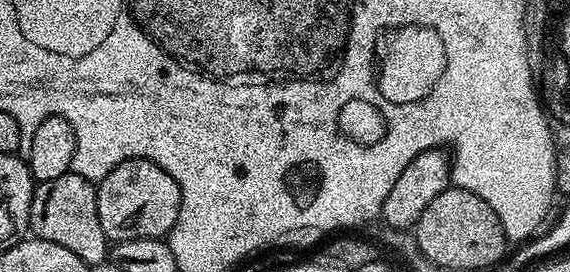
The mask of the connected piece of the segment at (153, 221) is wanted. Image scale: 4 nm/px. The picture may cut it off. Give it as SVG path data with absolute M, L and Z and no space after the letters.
M129 158L116 164L116 168L108 172L108 176L97 182L96 212L100 216L100 228L104 228L104 236L111 243L141 238L165 239L182 215L182 189L178 187L176 180L172 180L172 176L168 176L168 172L164 172L164 168L143 158Z

